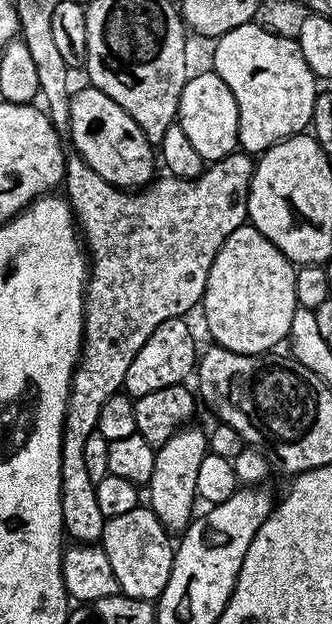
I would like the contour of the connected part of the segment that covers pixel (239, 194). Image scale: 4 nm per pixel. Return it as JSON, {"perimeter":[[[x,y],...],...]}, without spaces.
{"perimeter":[[[237,149],[231,155],[209,162],[196,179],[156,177],[147,189],[132,190],[115,187],[98,177],[98,173],[86,165],[81,155],[72,153],[64,160],[62,191],[72,209],[74,222],[90,260],[88,281],[84,288],[84,346],[80,349],[80,361],[72,375],[64,414],[60,469],[64,533],[77,544],[96,545],[104,538],[106,520],[98,505],[96,483],[90,481],[83,455],[86,440],[90,433],[96,431],[98,413],[102,413],[102,405],[106,405],[106,401],[110,401],[110,397],[123,388],[126,369],[130,369],[130,361],[138,357],[138,349],[146,345],[150,333],[154,333],[162,321],[187,316],[187,311],[203,300],[206,277],[210,277],[210,265],[214,265],[218,249],[222,249],[226,237],[230,237],[234,229],[245,226],[253,170],[253,156]]]}

